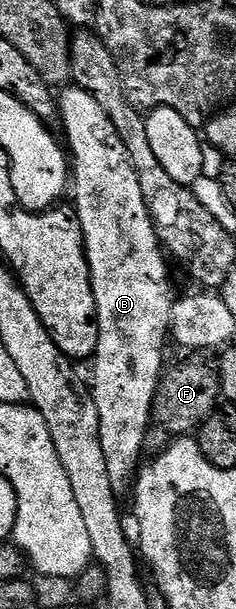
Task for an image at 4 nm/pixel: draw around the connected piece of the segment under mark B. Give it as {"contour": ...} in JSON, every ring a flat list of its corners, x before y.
{"contour":[[69,84,59,94,60,122,65,129,64,141,71,155,71,198,73,194,95,292,99,344,91,362,91,389,95,408,99,408,99,440,103,444,103,457,107,460,107,477,111,479,111,488,119,496,125,496,134,485,135,475,142,465,141,453,145,450,145,437,151,431,153,401,167,366,165,341,168,343,171,338,175,293,169,283,169,270,165,267,167,254,143,200,143,188,139,188,137,169,131,164,127,148,119,132,115,132,115,124,111,124,107,112,103,112,103,107,96,102,95,96,91,96,91,92,82,86]]}

